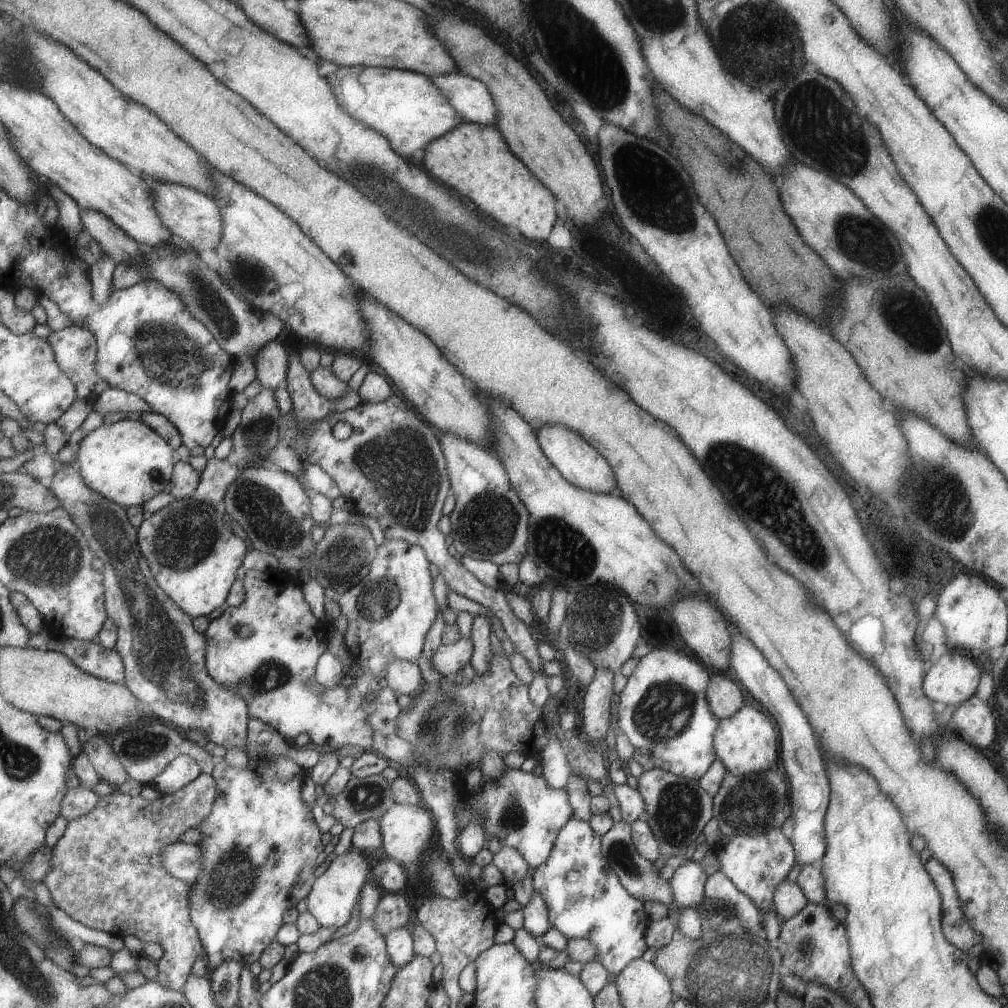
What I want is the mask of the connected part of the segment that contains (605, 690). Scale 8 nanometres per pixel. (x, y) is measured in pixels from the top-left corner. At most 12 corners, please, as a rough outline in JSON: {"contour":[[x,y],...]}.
{"contour":[[594,671],[577,732],[601,743],[608,727],[611,671]]}

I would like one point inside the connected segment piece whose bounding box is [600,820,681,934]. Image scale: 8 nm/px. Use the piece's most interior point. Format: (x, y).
(637, 876)

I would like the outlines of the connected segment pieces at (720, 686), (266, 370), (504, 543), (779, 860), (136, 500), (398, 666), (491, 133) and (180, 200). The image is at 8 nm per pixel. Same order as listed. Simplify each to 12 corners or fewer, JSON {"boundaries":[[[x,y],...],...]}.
{"boundaries":[[[717,673],[706,701],[718,721],[743,705],[737,682]],[[279,340],[258,355],[258,379],[268,389],[284,387],[290,356]],[[451,433],[454,551],[527,556],[528,510],[497,457]],[[779,827],[722,835],[718,871],[762,913],[795,862]],[[143,421],[80,444],[84,481],[131,508],[171,493],[176,449]],[[392,661],[384,684],[415,698],[424,687],[416,663]],[[462,120],[423,168],[501,226],[543,242],[549,190],[493,126]],[[151,181],[156,209],[177,238],[201,254],[224,239],[211,197]]]}

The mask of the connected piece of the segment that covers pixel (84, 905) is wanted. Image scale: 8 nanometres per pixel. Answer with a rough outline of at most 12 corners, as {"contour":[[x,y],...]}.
{"contour":[[202,774],[114,789],[69,821],[44,884],[85,926],[164,948],[185,992],[206,956],[164,851],[212,815]]}

